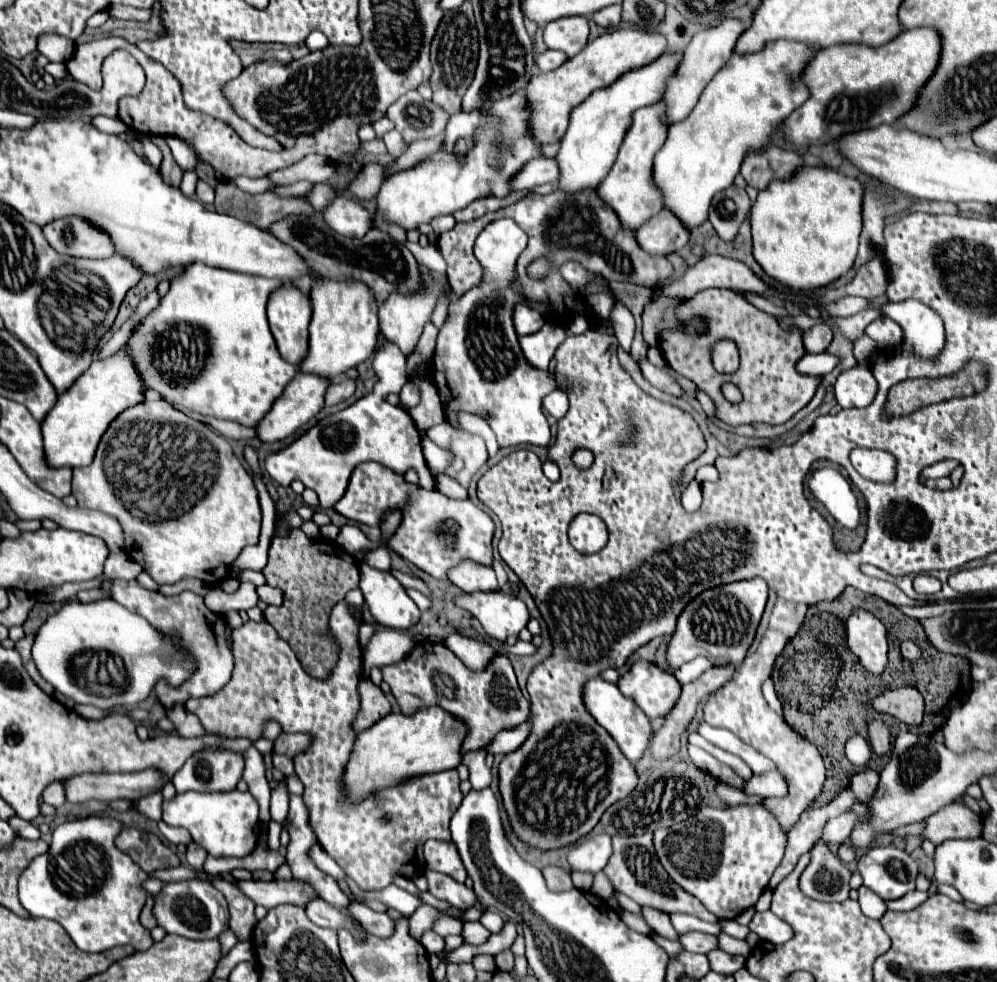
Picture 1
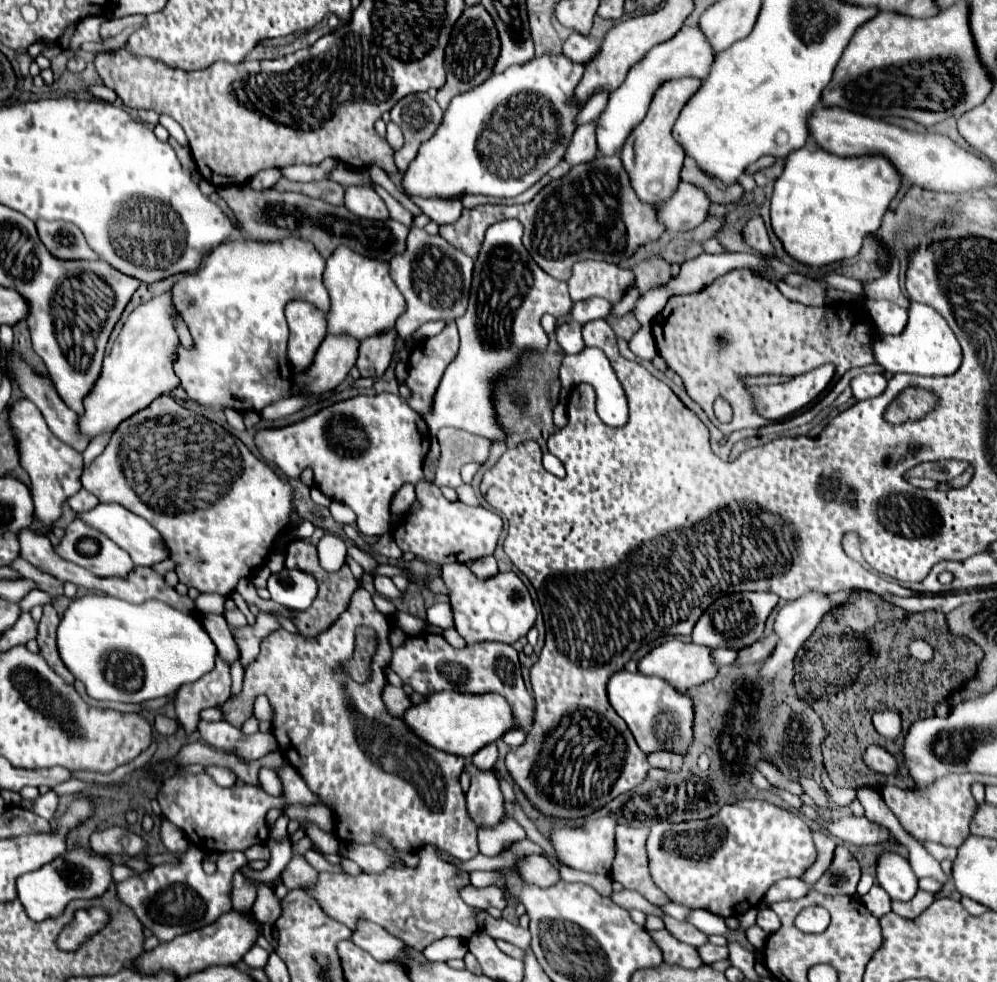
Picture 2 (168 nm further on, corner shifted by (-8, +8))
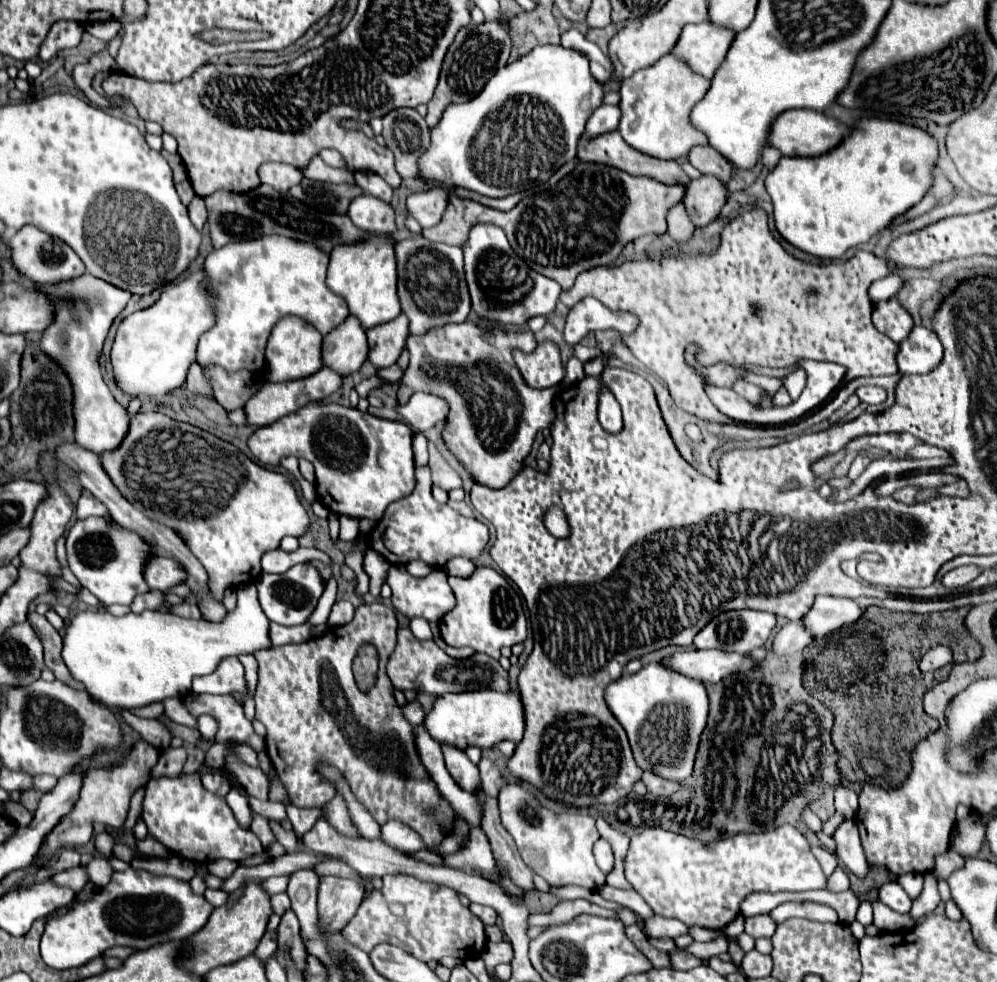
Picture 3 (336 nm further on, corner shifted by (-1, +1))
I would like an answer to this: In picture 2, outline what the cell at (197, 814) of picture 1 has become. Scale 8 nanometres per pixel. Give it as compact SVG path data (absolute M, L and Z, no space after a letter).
M175 773L163 779L157 801L161 805L163 819L179 827L189 843L199 847L205 855L245 851L251 845L261 843L267 833L267 811L271 807L281 807L279 797L267 795L261 787L233 785L229 789L223 789L207 773Z

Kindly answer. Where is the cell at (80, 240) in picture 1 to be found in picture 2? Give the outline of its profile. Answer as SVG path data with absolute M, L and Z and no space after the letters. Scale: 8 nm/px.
M35 221L37 233L43 245L53 253L53 257L63 261L79 261L79 259L97 259L97 253L87 245L79 227L67 221Z

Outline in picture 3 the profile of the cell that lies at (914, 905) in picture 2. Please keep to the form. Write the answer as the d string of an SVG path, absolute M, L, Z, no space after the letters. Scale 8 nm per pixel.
M880 900L872 902L872 908L874 908L874 926L880 932L900 932L916 926L916 920L910 914L898 914Z

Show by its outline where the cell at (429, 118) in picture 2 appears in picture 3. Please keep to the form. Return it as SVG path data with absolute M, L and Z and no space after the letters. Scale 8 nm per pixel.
M396 108L384 118L382 136L394 152L396 170L402 178L416 178L418 156L428 148L426 120L414 108Z

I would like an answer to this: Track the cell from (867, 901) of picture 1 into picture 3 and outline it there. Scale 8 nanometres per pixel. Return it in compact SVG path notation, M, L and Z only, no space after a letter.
M862 900L862 902L860 902L856 920L858 920L862 926L870 926L870 924L872 924L872 902L870 902L870 900Z

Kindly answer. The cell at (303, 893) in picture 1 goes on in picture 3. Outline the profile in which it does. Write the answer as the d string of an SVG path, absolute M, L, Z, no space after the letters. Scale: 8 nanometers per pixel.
M388 874L382 876L382 888L380 890L372 890L370 894L366 894L356 910L356 914L352 916L350 924L346 924L342 928L342 936L358 946L364 952L370 952L370 948L374 948L374 944L378 942L388 942L394 944L406 952L410 952L414 958L430 962L430 960L442 960L444 956L456 956L456 958L478 958L486 946L486 936L484 936L484 924L482 920L478 920L474 914L470 914L470 910L460 902L458 894L448 888L448 886L438 886L434 882L422 882L416 880L414 876L408 874Z

